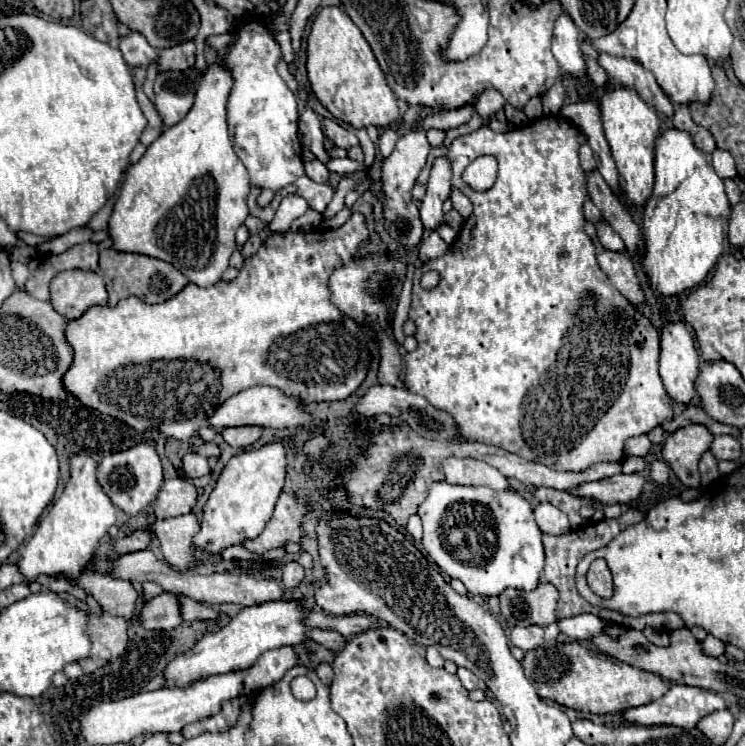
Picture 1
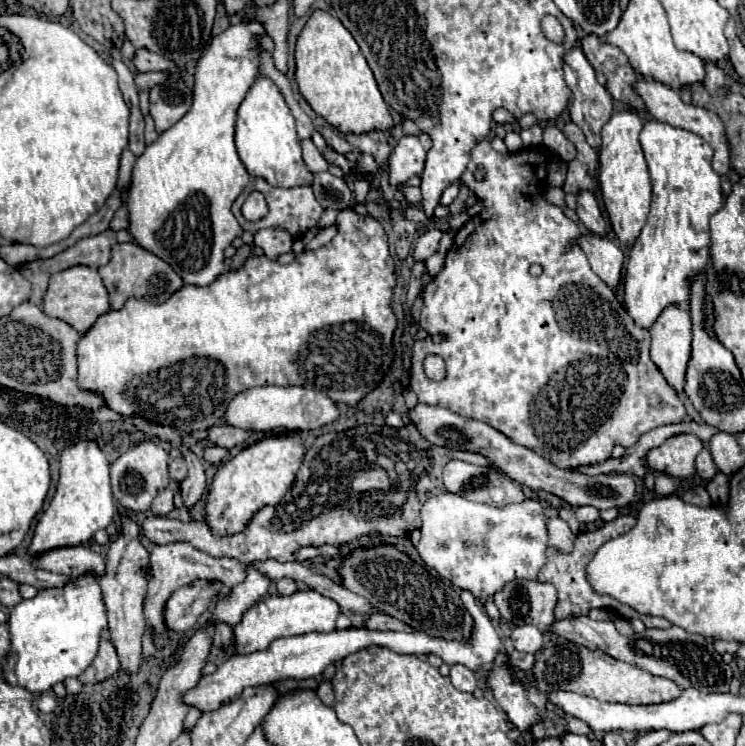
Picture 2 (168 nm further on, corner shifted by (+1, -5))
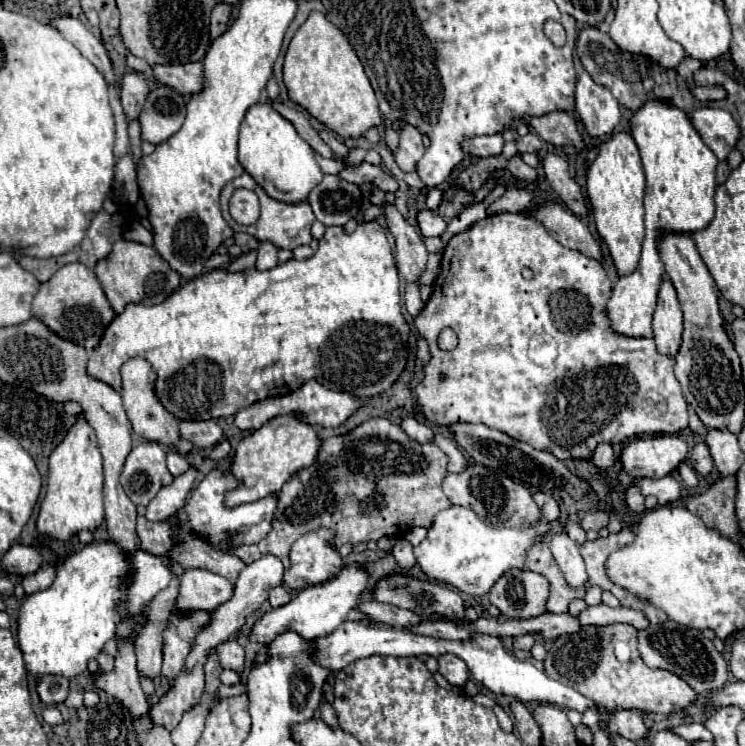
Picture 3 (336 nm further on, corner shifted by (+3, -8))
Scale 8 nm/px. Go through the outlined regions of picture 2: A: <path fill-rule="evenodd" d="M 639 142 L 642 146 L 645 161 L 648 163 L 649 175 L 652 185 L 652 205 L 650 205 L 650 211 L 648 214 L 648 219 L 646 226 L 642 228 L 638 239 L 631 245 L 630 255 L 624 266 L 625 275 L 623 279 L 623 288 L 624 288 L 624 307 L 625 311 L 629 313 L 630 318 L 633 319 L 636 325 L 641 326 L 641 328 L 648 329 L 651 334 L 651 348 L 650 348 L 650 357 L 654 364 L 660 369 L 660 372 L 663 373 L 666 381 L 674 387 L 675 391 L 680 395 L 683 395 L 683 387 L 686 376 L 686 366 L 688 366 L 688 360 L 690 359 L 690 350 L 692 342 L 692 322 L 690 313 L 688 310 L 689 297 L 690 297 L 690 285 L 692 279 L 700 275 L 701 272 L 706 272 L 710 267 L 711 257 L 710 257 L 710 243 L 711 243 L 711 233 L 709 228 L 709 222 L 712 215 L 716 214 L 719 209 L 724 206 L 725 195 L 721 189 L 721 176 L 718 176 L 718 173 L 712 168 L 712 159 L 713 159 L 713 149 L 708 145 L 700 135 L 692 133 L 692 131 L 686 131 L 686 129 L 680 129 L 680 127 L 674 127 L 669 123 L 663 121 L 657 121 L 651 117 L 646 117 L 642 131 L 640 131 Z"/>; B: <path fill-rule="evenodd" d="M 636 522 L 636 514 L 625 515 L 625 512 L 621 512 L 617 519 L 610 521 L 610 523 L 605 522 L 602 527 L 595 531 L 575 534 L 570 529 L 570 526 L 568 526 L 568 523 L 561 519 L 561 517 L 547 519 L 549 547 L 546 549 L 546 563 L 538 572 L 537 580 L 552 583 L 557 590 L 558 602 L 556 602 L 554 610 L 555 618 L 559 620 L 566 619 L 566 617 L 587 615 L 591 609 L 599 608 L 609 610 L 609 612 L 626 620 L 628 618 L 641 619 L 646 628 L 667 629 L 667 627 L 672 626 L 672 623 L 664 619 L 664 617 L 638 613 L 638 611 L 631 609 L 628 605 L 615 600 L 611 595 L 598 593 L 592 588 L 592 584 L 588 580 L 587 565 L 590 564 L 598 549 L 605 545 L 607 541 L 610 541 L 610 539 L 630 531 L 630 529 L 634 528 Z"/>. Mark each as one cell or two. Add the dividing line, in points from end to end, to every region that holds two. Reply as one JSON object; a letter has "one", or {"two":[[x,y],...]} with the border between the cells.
{"A":{"two":[[687,307],[676,303],[670,304],[655,319],[649,329]]},"B":{"two":[[577,534],[573,542],[573,548],[569,552],[563,552],[553,546],[549,547]]}}

